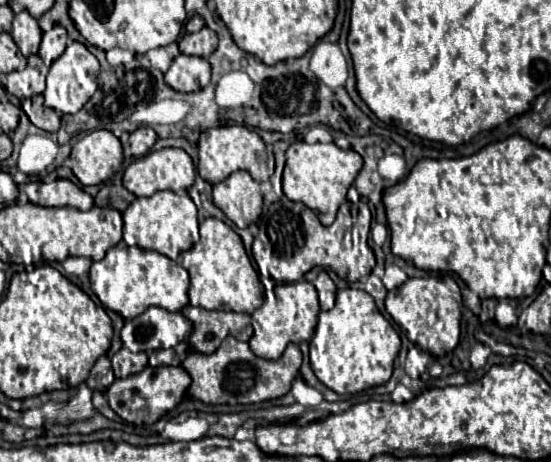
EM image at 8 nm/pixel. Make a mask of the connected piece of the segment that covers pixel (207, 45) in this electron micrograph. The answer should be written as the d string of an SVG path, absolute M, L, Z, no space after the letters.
M207 26L195 34L185 34L179 42L179 52L187 56L209 58L215 48L217 48L217 34Z

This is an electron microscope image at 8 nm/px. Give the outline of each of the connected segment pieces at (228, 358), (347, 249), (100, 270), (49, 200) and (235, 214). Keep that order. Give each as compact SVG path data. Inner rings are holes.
M227 336L227 340L223 340L213 354L201 354L193 350L181 366L193 380L189 394L197 400L205 404L255 404L281 398L291 390L291 384L301 368L301 350L297 344L289 344L277 362L263 360L251 352L247 342Z
M287 198L273 202L263 218L263 224L259 224L261 232L254 238L252 244L252 257L259 274L261 276L271 274L277 282L297 282L313 266L320 266L334 271L347 282L356 282L369 275L376 265L376 258L368 245L371 225L370 210L363 202L358 211L358 219L352 225L348 223L348 220L343 220L343 205L341 205L335 222L331 226L323 226L319 218L315 216L315 212L309 210L301 202L291 202ZM361 216L369 217L367 221L362 221ZM263 238L267 238L269 242L264 241ZM267 262L269 262L269 268Z
M113 246L107 250L103 260L91 264L89 278L91 290L99 296L103 306L121 314L125 320L143 314L149 306L179 312L189 304L187 270L181 264L173 262L171 258L153 250L143 250L137 246Z
M55 180L49 184L29 182L23 186L23 192L39 206L73 206L77 210L89 210L93 206L93 198L71 180Z
M239 170L213 186L213 202L233 224L247 228L261 216L263 192L259 182Z

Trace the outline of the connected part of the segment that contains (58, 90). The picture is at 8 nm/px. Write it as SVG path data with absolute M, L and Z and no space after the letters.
M69 42L67 50L49 68L47 88L43 92L45 106L57 110L59 114L77 114L97 90L97 76L99 76L99 60L87 50L85 44Z

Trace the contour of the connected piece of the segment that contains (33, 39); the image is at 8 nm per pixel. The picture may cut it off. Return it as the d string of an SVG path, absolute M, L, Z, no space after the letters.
M21 12L15 16L11 36L13 36L13 40L19 46L23 56L37 54L39 44L41 44L41 28L29 12Z

